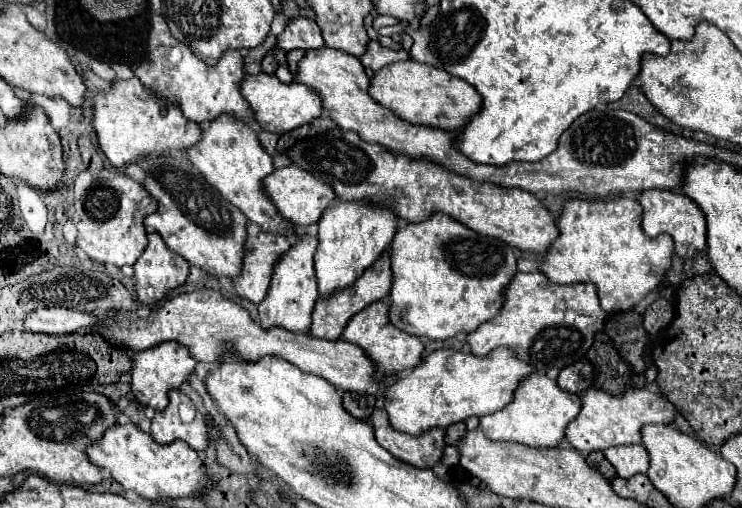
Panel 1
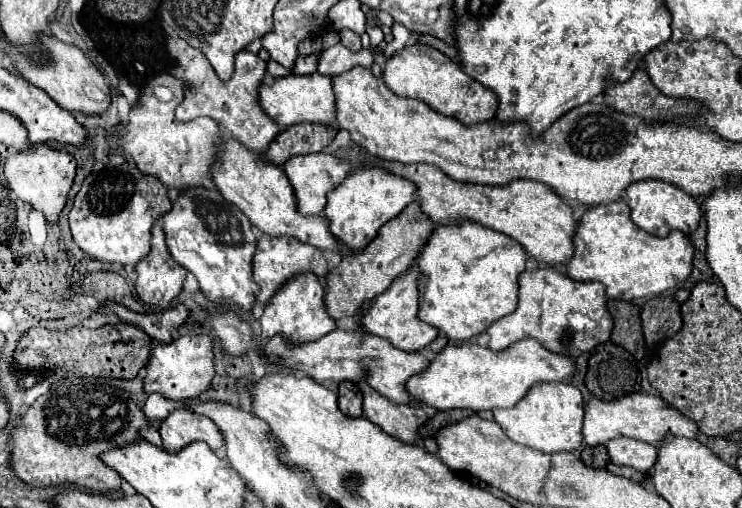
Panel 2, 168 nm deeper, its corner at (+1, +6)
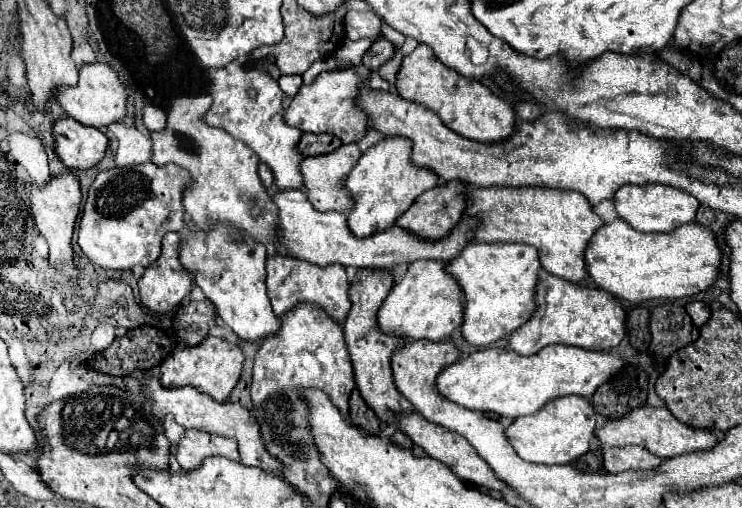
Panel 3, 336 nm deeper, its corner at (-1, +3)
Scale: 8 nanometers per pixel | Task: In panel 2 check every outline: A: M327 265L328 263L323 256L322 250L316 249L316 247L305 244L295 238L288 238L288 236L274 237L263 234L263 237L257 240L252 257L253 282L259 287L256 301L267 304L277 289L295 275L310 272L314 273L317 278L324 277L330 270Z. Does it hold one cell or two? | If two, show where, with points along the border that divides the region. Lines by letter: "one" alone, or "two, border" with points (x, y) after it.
A: one

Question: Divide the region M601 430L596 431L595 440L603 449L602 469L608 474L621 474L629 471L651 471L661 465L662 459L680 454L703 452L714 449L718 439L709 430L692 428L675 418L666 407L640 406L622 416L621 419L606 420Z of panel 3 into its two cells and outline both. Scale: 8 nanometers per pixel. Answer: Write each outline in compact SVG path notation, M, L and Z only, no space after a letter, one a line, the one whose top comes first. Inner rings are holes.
M649 405L640 406L622 416L621 419L606 420L601 430L596 431L595 440L599 448L623 448L623 446L643 446L658 458L667 459L680 454L703 452L714 449L718 439L709 430L692 428L675 418L666 407L654 408Z
M623 446L623 448L603 449L602 469L608 474L629 471L651 471L661 465L662 458L651 454L643 446Z

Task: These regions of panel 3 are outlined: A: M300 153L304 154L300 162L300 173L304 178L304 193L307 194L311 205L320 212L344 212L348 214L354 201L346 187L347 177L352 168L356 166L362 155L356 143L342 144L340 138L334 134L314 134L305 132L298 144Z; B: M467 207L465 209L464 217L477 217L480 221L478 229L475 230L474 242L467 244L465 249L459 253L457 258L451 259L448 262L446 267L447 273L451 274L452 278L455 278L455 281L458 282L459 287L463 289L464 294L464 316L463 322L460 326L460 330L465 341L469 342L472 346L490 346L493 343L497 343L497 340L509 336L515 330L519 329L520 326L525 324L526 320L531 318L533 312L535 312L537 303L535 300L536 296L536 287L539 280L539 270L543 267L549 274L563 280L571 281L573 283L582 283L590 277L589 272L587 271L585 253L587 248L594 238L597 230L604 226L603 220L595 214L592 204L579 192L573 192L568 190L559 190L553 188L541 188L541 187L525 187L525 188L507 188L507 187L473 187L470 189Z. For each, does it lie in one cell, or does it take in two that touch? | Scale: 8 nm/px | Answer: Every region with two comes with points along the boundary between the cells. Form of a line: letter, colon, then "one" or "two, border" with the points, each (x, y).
A: two, border (342, 145), (329, 153), (314, 156), (307, 155), (304, 157)
B: two, border (474, 241), (530, 243), (538, 253), (541, 266)

